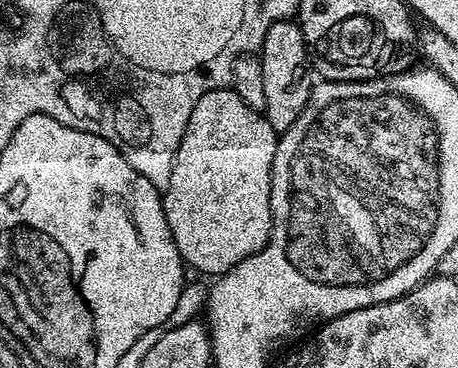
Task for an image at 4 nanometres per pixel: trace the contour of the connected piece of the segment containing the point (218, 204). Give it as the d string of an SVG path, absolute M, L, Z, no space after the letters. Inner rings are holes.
M233 88L213 90L204 96L200 96L200 100L196 100L196 108L192 108L188 128L180 140L180 148L176 151L176 160L172 164L172 176L162 194L162 207L164 208L164 216L168 220L168 228L172 232L172 240L180 252L183 263L189 269L191 266L192 269L199 270L202 274L221 276L236 264L240 264L245 258L251 258L266 247L267 242L270 240L270 227L272 225L270 216L270 177L272 176L272 164L276 156L279 137L280 135L272 128L272 124L268 124L265 113L248 108L248 104L244 104L244 100L240 100L240 96Z

